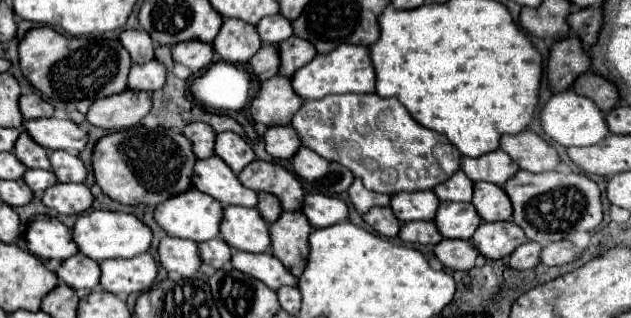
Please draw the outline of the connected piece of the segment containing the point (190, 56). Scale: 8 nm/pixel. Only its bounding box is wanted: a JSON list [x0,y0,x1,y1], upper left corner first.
[172,40,212,72]

